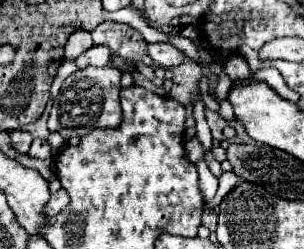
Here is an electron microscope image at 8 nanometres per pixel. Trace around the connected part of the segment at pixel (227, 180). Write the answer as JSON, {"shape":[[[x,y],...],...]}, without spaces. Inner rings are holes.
{"shape":[[[222,173],[220,177],[220,187],[218,187],[218,193],[216,193],[216,199],[212,201],[212,205],[216,207],[220,201],[222,201],[222,197],[228,193],[228,189],[232,189],[232,185],[236,185],[236,181],[240,181],[238,177],[236,177],[236,173]]]}

